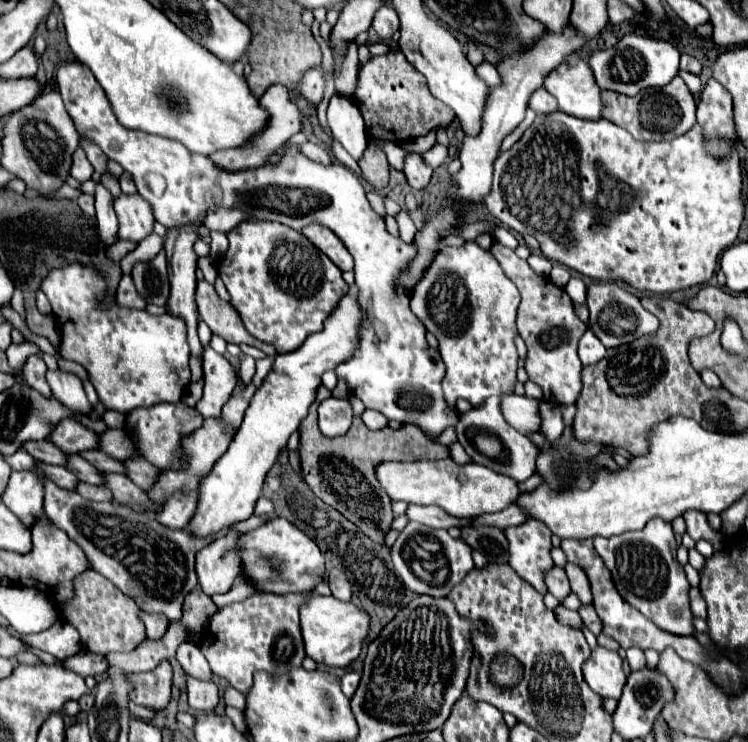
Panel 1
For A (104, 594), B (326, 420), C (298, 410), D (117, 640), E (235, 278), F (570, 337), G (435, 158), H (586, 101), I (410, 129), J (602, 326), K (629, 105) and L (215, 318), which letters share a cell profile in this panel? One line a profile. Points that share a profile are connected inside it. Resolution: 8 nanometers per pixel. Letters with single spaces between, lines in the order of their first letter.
A D
B
C
E
F
G
H
I
J
K
L

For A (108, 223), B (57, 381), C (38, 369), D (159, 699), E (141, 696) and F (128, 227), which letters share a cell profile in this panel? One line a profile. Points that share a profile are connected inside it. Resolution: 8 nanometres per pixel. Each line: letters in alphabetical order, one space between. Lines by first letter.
A
B
C
D E
F

